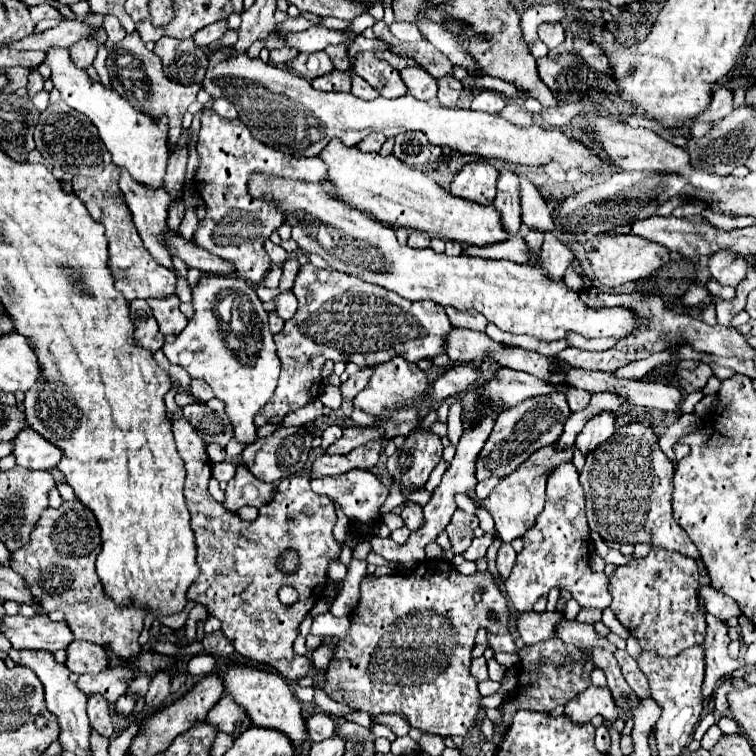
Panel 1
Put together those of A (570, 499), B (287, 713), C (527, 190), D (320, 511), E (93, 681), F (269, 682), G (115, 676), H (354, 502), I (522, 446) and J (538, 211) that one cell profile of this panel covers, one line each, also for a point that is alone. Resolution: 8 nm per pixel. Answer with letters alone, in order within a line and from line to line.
A
B F
C J
D
E G
H
I

